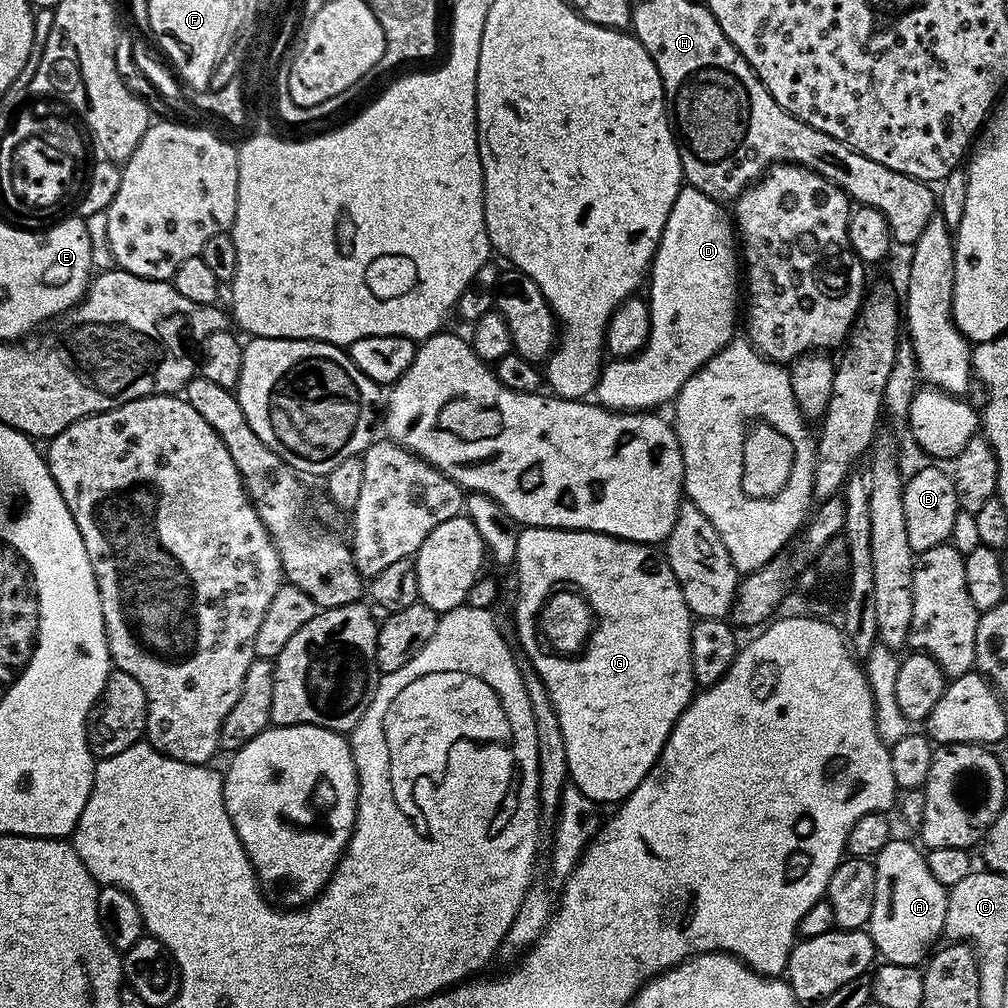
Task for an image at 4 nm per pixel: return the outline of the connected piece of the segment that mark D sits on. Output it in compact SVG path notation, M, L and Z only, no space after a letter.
M691 186L681 187L678 198L674 198L674 206L670 210L670 214L666 218L666 226L660 235L660 242L656 245L656 255L652 257L652 267L650 269L650 284L652 280L652 296L647 297L648 309L652 315L652 329L650 330L650 338L646 342L646 346L635 356L627 360L613 359L612 364L605 363L600 370L600 377L596 380L594 389L595 399L601 408L610 408L613 412L642 412L645 410L656 410L659 404L671 405L675 401L676 396L682 390L682 386L686 386L693 374L698 371L706 362L710 362L710 358L714 358L714 354L718 354L724 349L728 343L737 335L736 332L736 283L741 283L742 272L738 267L738 236L734 231L734 220L721 201L710 198L706 194L702 194L702 190Z

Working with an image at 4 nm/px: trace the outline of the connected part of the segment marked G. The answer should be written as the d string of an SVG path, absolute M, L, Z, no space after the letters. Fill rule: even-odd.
M521 527L520 537L518 538L518 550L516 551L516 563L514 565L516 571L516 580L520 583L520 593L516 596L516 632L520 635L520 644L523 655L530 658L530 662L534 666L534 670L538 670L538 674L542 678L542 682L546 682L546 690L550 694L550 702L554 702L554 710L558 714L558 726L562 726L562 738L566 738L566 762L568 763L568 774L571 783L575 788L580 790L582 794L599 806L612 804L619 805L628 799L628 795L645 780L648 773L652 771L656 761L660 758L660 751L666 746L668 736L672 732L673 726L678 722L678 718L688 709L688 704L692 701L694 695L694 681L691 668L691 630L694 623L692 611L686 606L686 598L682 598L682 590L678 586L678 578L674 578L674 570L670 570L667 559L663 551L657 550L650 544L636 544L632 540L620 540L617 536L607 536L601 532L577 532L566 528L530 528Z

